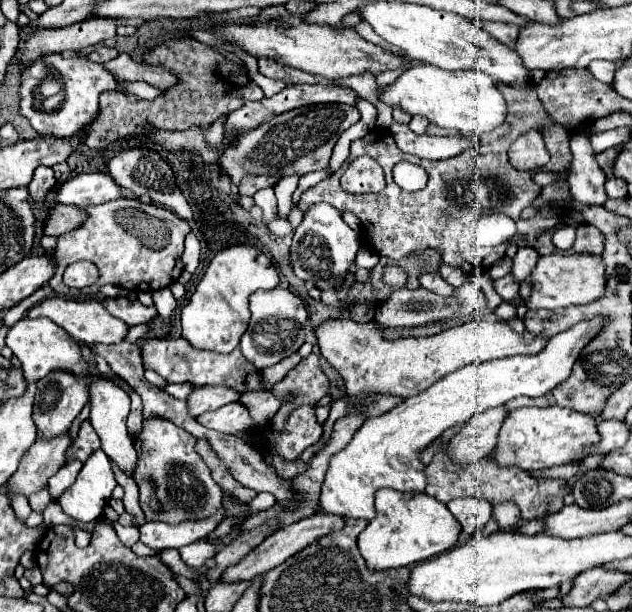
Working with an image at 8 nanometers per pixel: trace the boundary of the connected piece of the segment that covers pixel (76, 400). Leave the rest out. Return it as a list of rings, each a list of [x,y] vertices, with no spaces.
[[[53,370],[51,374],[47,374],[37,382],[33,422],[39,428],[39,436],[53,438],[69,430],[71,422],[89,400],[89,382],[91,382],[89,376],[75,376],[69,370]]]

